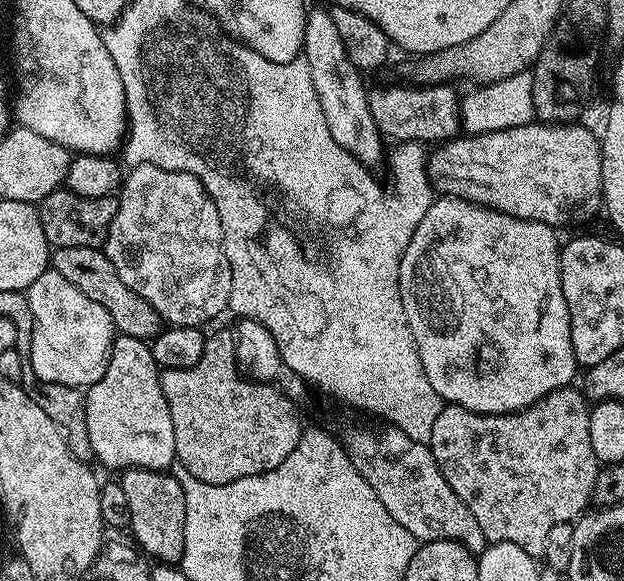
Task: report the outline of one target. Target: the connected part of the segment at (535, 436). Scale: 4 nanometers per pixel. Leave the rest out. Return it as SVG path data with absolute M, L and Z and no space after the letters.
M574 385L562 386L560 390L549 392L540 402L526 406L523 410L517 410L514 414L478 414L469 408L447 404L444 405L441 416L437 416L437 421L433 423L433 432L429 443L433 460L437 460L437 468L441 468L449 488L453 488L453 492L457 492L457 496L465 504L465 508L469 508L469 512L473 512L473 520L477 520L477 524L483 535L487 537L488 543L509 541L523 548L533 559L542 559L545 552L545 539L549 537L549 531L552 530L553 524L574 523L588 509L593 484L599 475L601 463L597 460L597 456L593 452L593 443L589 440L591 411L588 399L582 389L575 389Z

